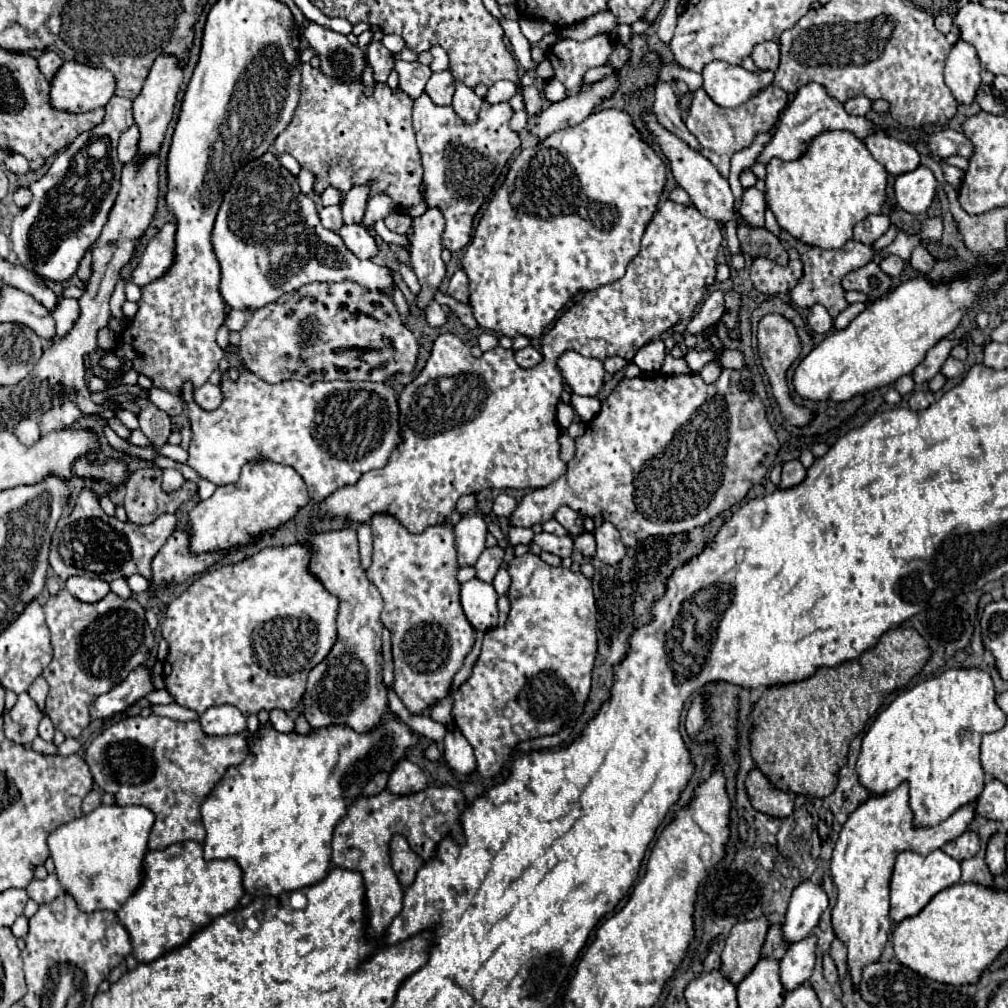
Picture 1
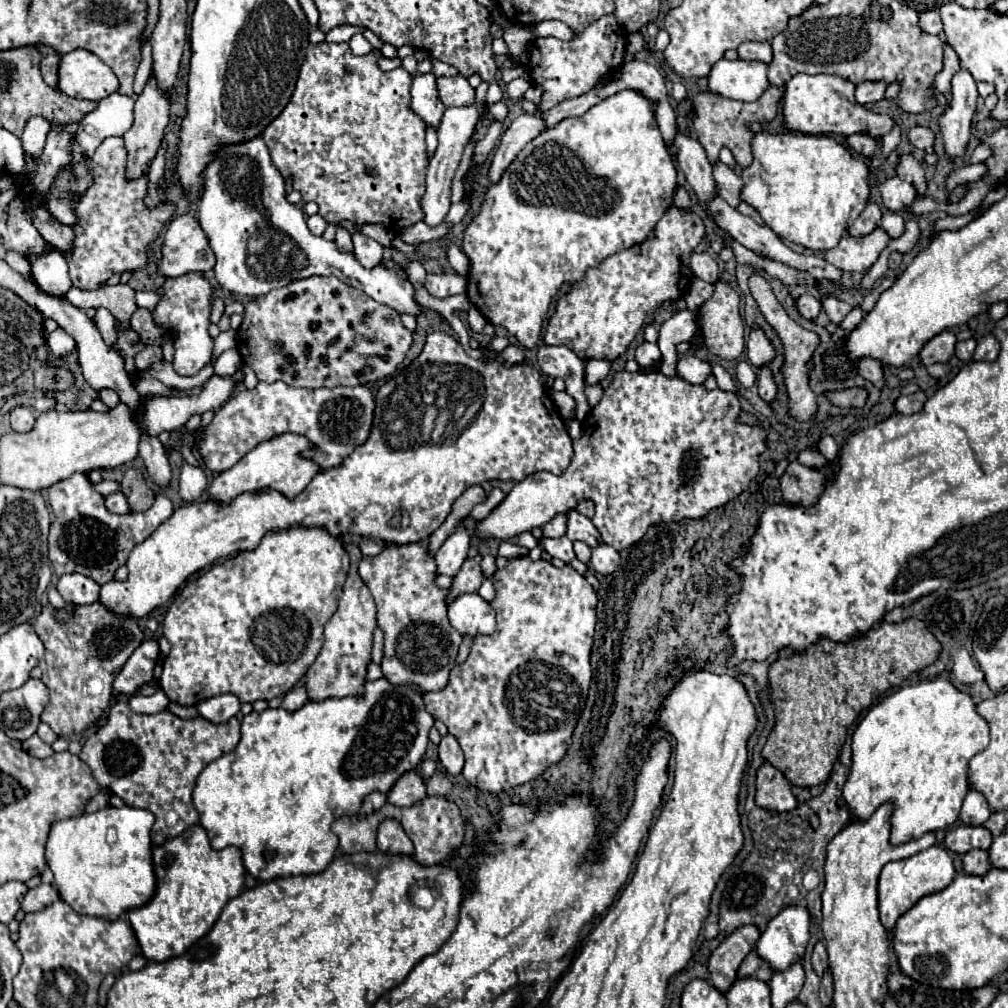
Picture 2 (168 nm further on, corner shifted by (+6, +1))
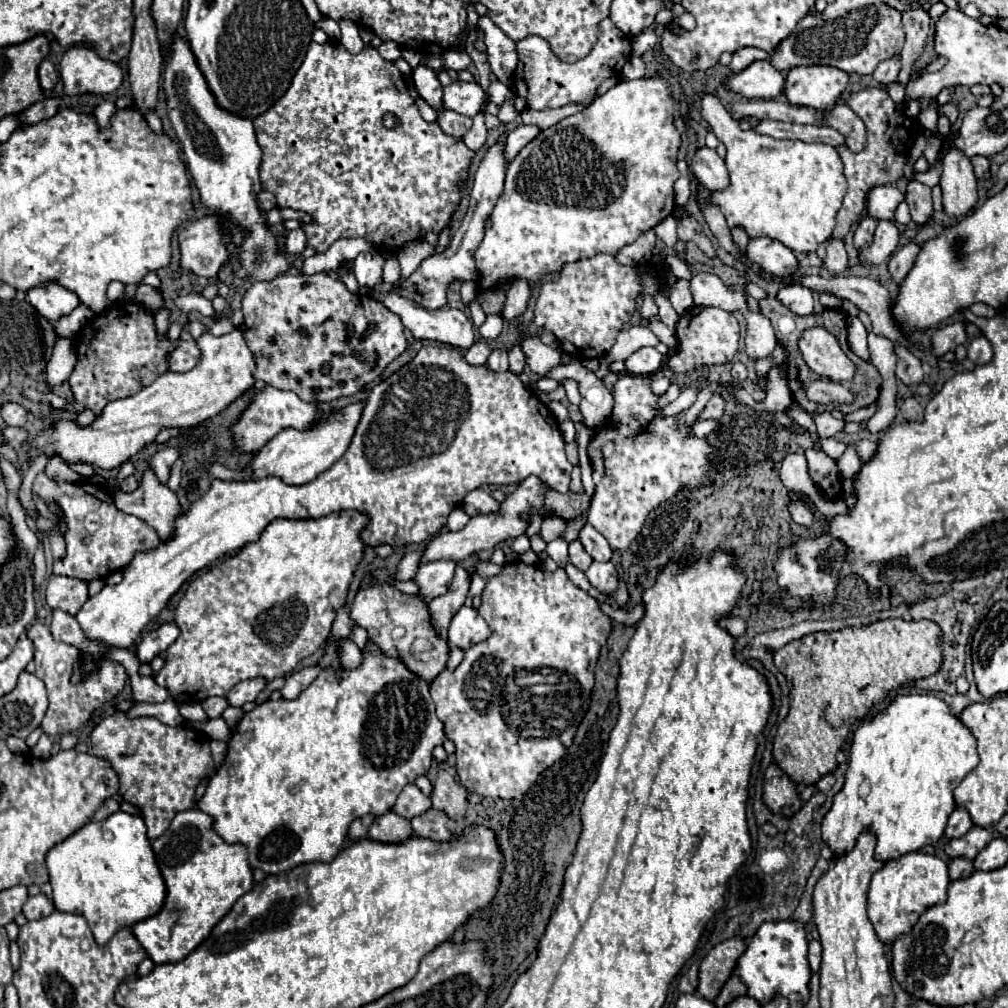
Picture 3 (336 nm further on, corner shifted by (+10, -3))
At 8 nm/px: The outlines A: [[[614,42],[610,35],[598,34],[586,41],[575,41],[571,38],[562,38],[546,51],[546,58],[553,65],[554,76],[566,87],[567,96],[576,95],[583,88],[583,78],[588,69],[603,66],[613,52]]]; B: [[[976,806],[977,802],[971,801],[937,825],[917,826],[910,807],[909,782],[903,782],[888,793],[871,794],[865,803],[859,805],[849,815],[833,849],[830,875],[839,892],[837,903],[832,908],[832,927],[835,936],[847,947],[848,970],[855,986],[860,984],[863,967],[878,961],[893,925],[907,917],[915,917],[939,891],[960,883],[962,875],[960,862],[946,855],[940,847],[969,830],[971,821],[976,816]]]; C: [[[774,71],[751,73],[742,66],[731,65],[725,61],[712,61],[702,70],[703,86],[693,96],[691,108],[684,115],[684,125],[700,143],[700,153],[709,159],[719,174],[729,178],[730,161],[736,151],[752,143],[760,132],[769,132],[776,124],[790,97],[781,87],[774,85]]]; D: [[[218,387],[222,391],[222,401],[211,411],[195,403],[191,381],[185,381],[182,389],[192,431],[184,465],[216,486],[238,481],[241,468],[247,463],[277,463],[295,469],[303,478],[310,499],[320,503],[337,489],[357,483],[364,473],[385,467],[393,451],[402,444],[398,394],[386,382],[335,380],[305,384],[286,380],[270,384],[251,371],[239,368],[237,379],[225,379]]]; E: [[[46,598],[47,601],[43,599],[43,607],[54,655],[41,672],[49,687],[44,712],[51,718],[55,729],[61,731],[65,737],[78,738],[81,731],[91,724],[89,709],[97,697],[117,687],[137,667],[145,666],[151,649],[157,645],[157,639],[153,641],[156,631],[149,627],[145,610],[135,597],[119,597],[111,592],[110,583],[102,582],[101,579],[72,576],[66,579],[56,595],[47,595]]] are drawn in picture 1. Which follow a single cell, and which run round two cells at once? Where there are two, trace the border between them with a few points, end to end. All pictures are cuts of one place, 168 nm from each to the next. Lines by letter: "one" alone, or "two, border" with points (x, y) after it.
A: one
B: two, border (939, 848), (927, 854), (902, 850), (896, 856), (889, 881), (889, 915), (893, 924)
C: two, border (772, 84), (767, 84), (741, 104), (734, 107), (720, 106), (706, 94), (702, 87)
D: one
E: two, border (64, 585), (74, 596), (87, 602), (94, 602), (110, 592)

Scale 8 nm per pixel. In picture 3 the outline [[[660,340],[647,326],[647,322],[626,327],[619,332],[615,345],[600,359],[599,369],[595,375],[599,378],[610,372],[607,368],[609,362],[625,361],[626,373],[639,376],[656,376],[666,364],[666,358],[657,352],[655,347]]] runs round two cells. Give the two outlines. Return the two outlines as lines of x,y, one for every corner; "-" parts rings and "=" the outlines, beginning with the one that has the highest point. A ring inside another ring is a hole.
641,322
636,326
631,326
631,328
626,327
626,329
619,332
615,345
612,346
611,350
600,359
600,366
595,375
603,379
610,372
607,368
609,362
627,360
639,348
657,347
659,342
659,338
650,330
647,322
=
655,347
639,348
625,361
626,373
639,376
656,376
666,364
666,358
657,352

